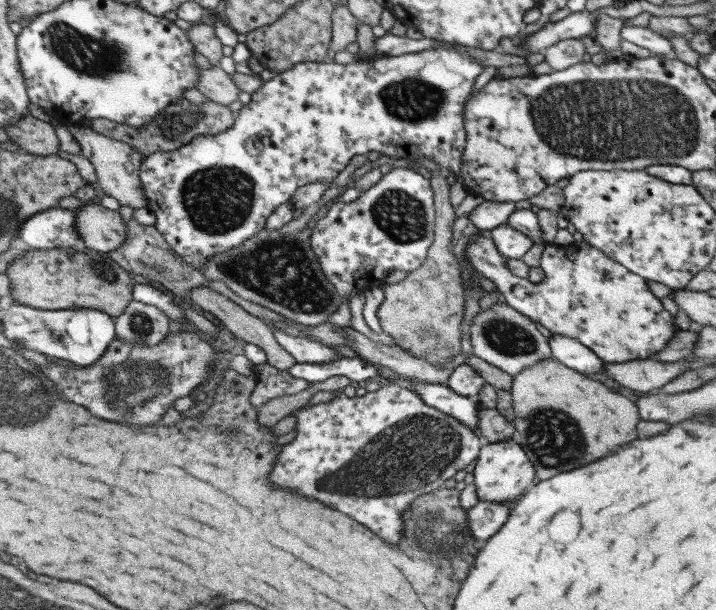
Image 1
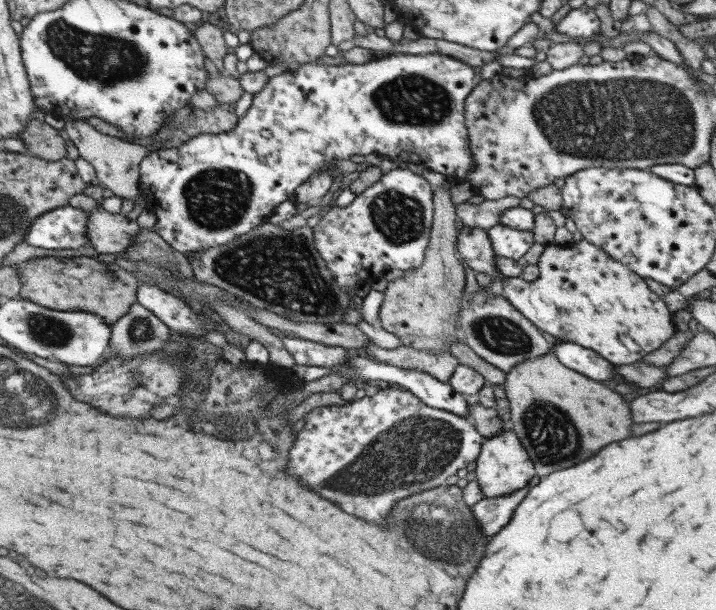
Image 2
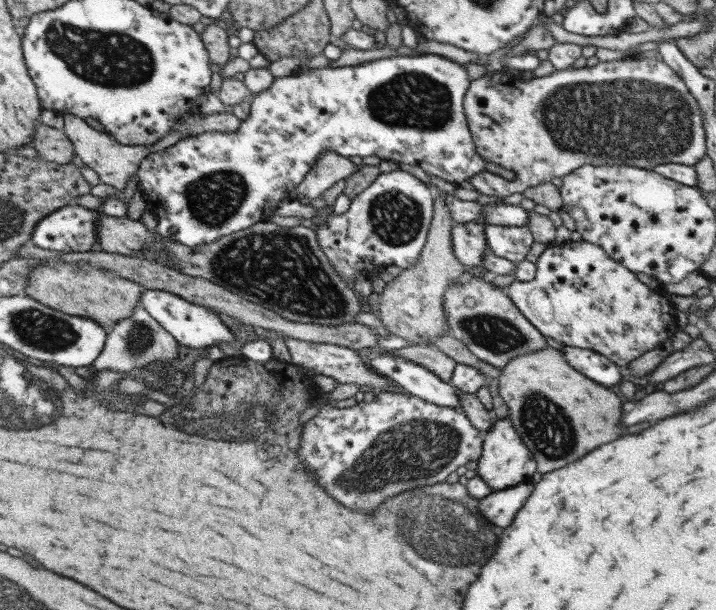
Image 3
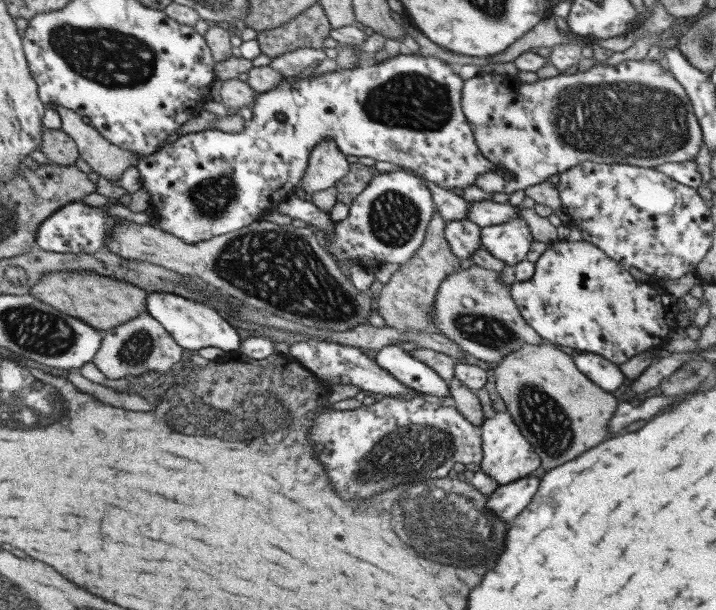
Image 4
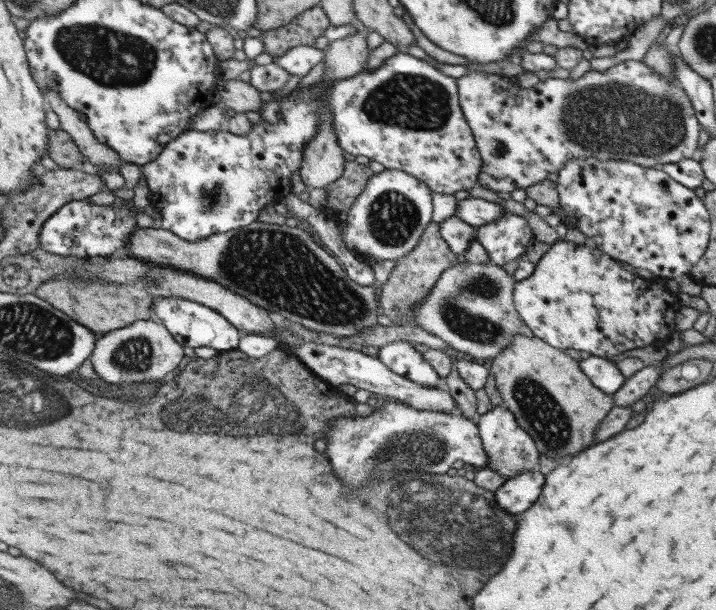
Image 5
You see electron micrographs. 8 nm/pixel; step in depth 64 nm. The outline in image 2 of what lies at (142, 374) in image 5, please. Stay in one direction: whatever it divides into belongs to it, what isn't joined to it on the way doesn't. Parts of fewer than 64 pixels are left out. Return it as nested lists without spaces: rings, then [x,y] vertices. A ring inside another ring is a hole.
[[[132,304],[130,312],[111,326],[110,351],[106,351],[98,366],[108,362],[108,358],[128,362],[134,358],[146,358],[156,351],[163,352],[168,346],[170,331],[162,319],[156,318],[144,306]]]

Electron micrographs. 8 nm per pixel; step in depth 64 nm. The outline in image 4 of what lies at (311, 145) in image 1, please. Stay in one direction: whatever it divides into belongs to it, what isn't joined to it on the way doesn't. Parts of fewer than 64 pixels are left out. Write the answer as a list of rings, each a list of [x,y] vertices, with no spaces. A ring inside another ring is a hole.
[[[402,51],[398,55],[384,60],[384,62],[373,65],[368,63],[364,65],[361,64],[344,71],[336,69],[335,71],[329,71],[317,77],[307,77],[297,81],[288,82],[288,80],[284,79],[280,84],[275,86],[276,88],[272,88],[269,92],[258,93],[254,104],[251,106],[253,118],[246,123],[242,132],[231,134],[222,132],[219,129],[208,129],[188,133],[182,135],[169,145],[162,146],[160,150],[153,152],[150,156],[144,156],[144,158],[138,161],[136,167],[139,170],[143,187],[149,192],[151,198],[150,204],[157,218],[156,227],[164,232],[177,236],[186,244],[196,244],[197,242],[210,240],[214,238],[214,236],[220,236],[238,230],[239,228],[244,228],[258,221],[262,212],[276,209],[291,192],[294,192],[300,179],[306,172],[306,167],[309,163],[309,154],[314,150],[314,147],[318,146],[325,138],[333,140],[342,154],[358,157],[368,156],[368,158],[374,158],[374,160],[380,162],[392,162],[392,164],[396,164],[400,168],[410,168],[410,170],[414,170],[414,172],[420,174],[422,178],[434,182],[434,184],[437,184],[440,188],[447,191],[451,191],[454,188],[465,189],[470,185],[474,185],[478,176],[490,171],[496,171],[496,173],[504,176],[506,180],[513,179],[514,176],[512,176],[508,170],[501,169],[486,159],[475,143],[472,129],[461,107],[464,81],[465,80],[460,77],[457,67],[435,57],[413,55],[406,51]]]

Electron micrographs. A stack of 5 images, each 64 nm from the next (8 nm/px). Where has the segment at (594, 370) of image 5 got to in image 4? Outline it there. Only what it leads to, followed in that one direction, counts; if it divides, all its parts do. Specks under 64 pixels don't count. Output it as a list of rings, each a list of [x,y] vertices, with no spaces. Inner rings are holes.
[[[576,351],[573,358],[576,369],[605,391],[617,394],[624,387],[622,382],[626,376],[614,362],[586,351]]]

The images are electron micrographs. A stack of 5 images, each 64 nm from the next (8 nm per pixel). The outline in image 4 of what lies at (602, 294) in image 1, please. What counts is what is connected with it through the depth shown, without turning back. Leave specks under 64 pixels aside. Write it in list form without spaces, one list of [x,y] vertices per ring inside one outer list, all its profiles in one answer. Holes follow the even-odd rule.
[[[468,219],[448,221],[445,227],[445,238],[451,251],[460,259],[471,258],[477,248],[483,246],[481,226]],[[558,240],[553,244],[550,244],[550,248],[544,252],[544,257],[539,258],[535,263],[535,273],[530,280],[524,282],[515,281],[512,284],[510,291],[512,299],[514,300],[518,311],[525,322],[534,328],[534,331],[538,336],[542,337],[544,342],[549,344],[555,344],[556,346],[569,346],[576,351],[586,351],[599,354],[604,359],[614,362],[620,366],[624,362],[628,361],[631,357],[637,356],[637,354],[648,351],[649,349],[660,349],[666,345],[669,338],[672,337],[672,332],[678,328],[676,317],[678,315],[678,300],[674,296],[670,296],[668,292],[662,292],[662,290],[656,290],[647,283],[637,280],[630,274],[628,268],[625,268],[619,262],[616,262],[613,258],[610,258],[601,248],[598,248],[593,241],[568,241]]]

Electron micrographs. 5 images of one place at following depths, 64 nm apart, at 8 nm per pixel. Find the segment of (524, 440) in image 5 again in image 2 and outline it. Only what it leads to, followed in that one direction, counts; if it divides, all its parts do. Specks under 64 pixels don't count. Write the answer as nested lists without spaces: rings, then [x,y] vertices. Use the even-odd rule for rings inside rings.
[[[508,429],[502,433],[490,437],[482,446],[481,453],[476,459],[476,482],[480,485],[483,498],[496,498],[506,496],[528,486],[531,478],[537,475],[534,462],[516,437],[516,434]]]

